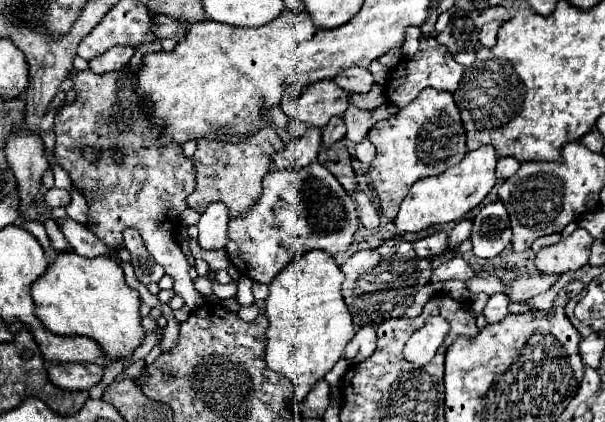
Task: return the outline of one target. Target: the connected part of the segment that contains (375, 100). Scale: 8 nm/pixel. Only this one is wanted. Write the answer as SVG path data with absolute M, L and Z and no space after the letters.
M373 84L373 88L369 92L365 92L365 94L353 94L351 100L361 110L375 110L377 106L381 106L387 100L387 94L385 94L383 86Z

